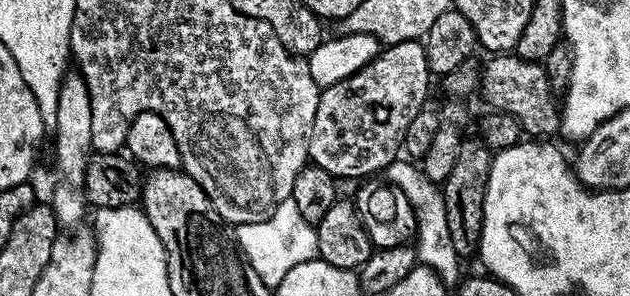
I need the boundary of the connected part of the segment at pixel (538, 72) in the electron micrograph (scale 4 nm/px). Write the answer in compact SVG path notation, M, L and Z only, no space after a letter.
M497 54L489 61L484 61L481 70L481 82L479 87L479 96L489 103L490 109L498 112L506 112L509 116L514 116L521 122L521 127L526 133L529 132L530 137L533 138L549 138L552 132L556 133L561 127L561 108L559 107L559 100L555 97L555 90L551 86L551 82L545 73L544 63L536 60L523 60L516 54Z

